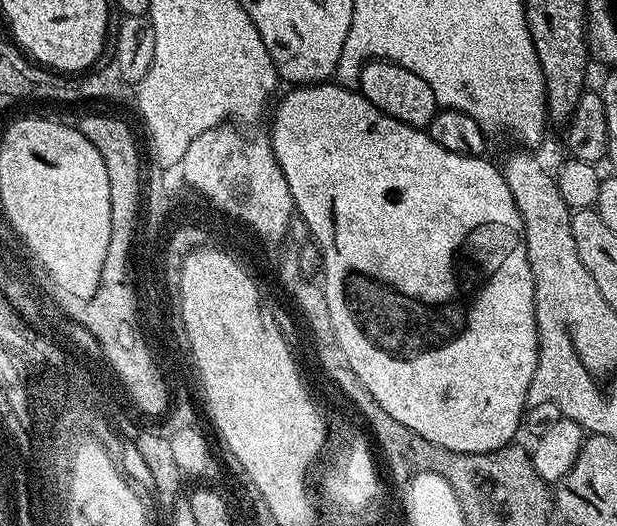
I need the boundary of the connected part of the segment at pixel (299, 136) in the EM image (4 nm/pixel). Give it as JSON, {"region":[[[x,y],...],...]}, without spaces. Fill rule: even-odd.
{"region":[[[320,83],[317,85],[301,85],[288,88],[288,93],[279,101],[279,106],[275,109],[275,118],[271,121],[269,136],[271,146],[275,152],[277,163],[285,175],[285,183],[289,183],[289,191],[295,200],[295,206],[299,209],[299,216],[305,223],[309,223],[314,244],[325,250],[325,297],[331,304],[331,318],[333,318],[333,328],[339,329],[339,341],[341,349],[346,351],[349,358],[349,367],[353,369],[357,377],[368,389],[369,395],[380,405],[384,414],[392,417],[397,424],[403,425],[404,430],[411,430],[427,440],[433,439],[442,449],[448,449],[456,453],[459,449],[479,449],[482,453],[488,453],[494,449],[499,449],[502,445],[510,445],[516,440],[515,432],[520,431],[521,422],[525,416],[525,406],[527,405],[527,392],[533,383],[533,371],[537,367],[539,358],[539,336],[537,335],[537,323],[535,322],[535,292],[533,291],[533,271],[529,271],[529,259],[527,258],[527,248],[523,238],[523,224],[521,215],[513,203],[513,195],[509,195],[509,183],[505,183],[502,168],[498,164],[487,161],[483,157],[466,157],[465,155],[453,155],[453,151],[445,151],[445,147],[437,147],[433,139],[426,131],[415,129],[412,125],[401,123],[389,115],[385,115],[369,99],[365,99],[363,94],[354,88],[338,83]]]}

